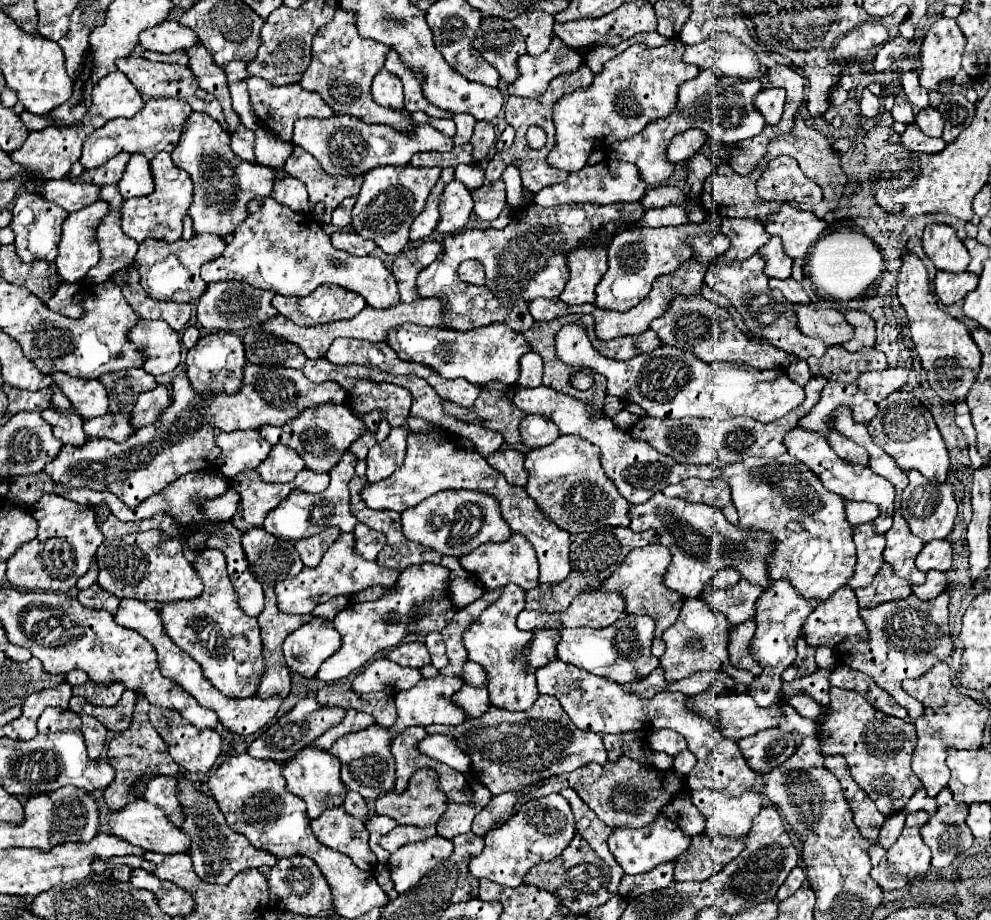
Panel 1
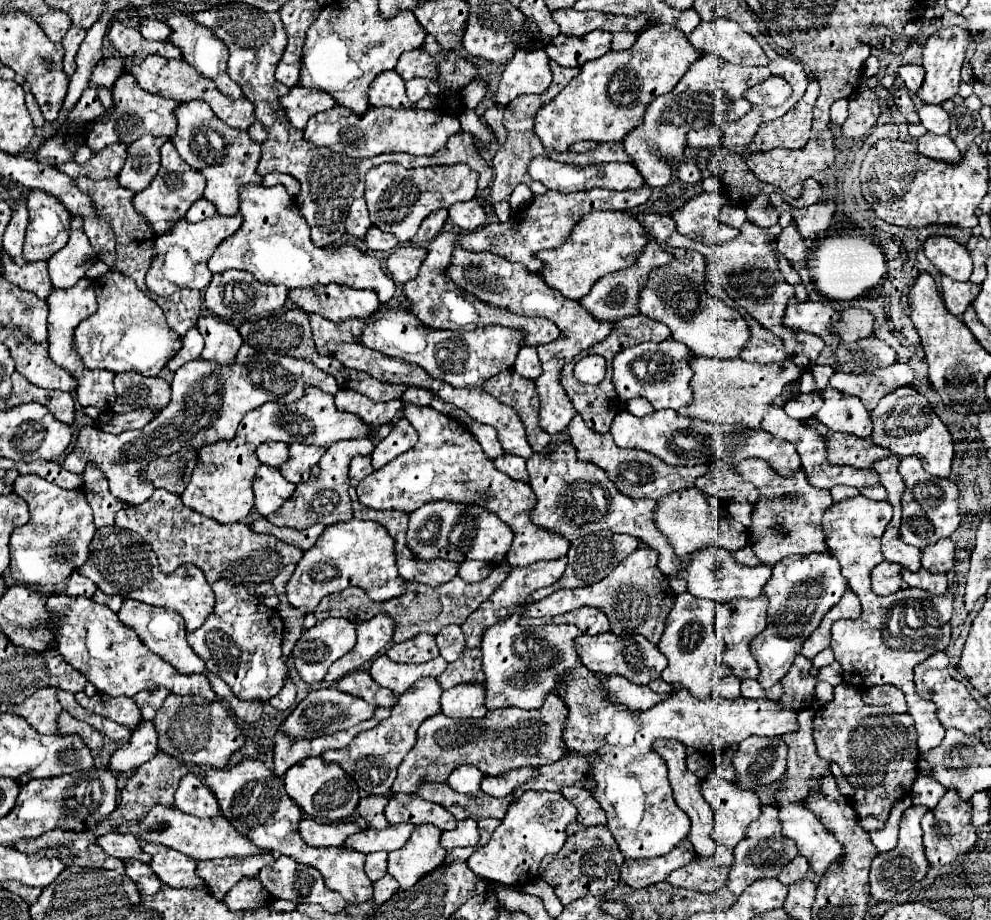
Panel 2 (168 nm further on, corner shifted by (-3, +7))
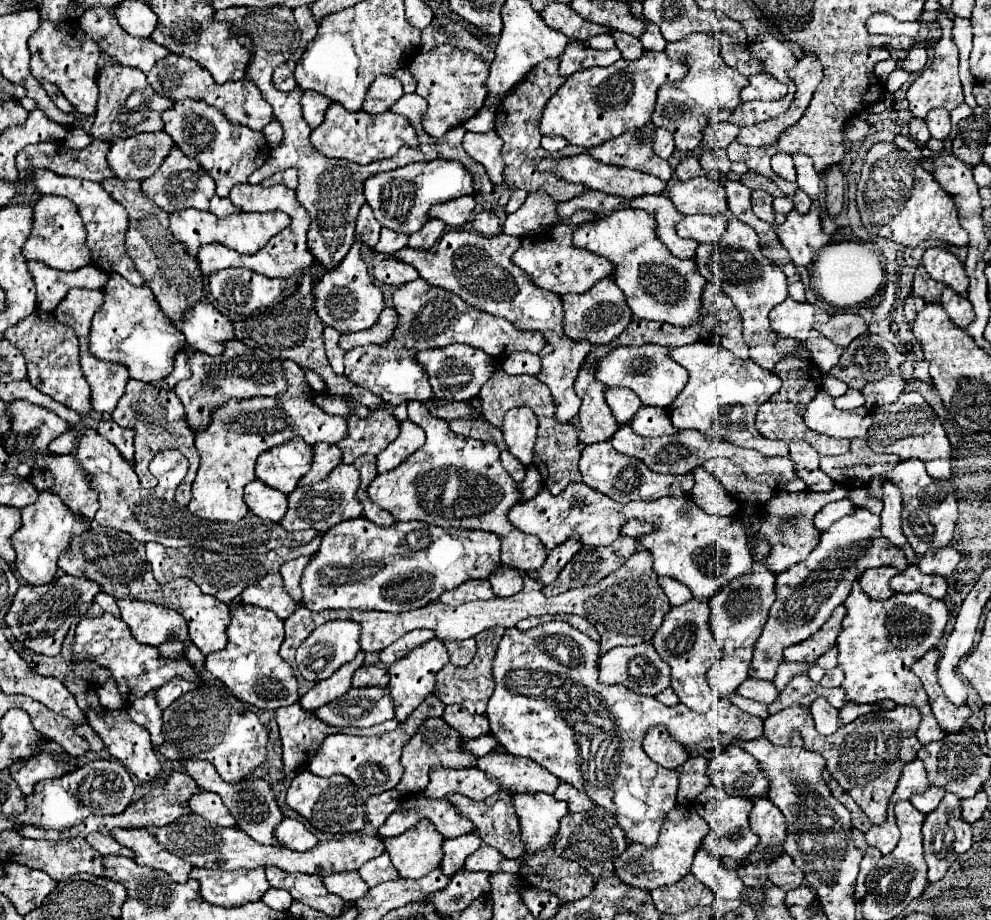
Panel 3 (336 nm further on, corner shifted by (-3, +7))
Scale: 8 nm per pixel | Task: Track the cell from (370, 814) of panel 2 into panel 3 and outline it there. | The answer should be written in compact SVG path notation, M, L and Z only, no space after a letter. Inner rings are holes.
M390 789L390 791L384 791L380 795L370 795L366 805L364 805L364 811L366 811L366 817L370 821L372 827L380 829L384 823L386 823L386 817L398 809L400 805L400 797L396 789Z

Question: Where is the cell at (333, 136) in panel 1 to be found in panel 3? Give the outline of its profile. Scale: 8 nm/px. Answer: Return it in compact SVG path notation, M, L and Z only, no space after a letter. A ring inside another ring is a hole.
M332 103L328 107L320 127L312 129L310 143L316 147L316 151L320 151L326 157L340 157L340 159L348 159L348 161L366 165L366 163L396 155L398 149L404 145L408 145L412 149L418 147L418 135L414 131L412 123L398 113L392 113L392 111L378 113L378 115L370 115L366 111L350 113L340 103Z

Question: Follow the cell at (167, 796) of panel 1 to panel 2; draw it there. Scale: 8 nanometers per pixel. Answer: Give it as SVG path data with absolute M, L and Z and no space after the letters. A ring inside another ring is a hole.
M188 773L182 777L180 787L176 791L176 809L194 815L194 817L218 817L220 805L214 793L198 779L196 775Z

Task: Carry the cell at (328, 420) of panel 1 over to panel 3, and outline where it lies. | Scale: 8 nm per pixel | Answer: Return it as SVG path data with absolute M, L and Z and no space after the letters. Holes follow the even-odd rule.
M284 361L288 391L278 397L256 397L244 401L230 401L214 413L210 425L196 433L196 449L200 453L200 467L192 483L192 499L188 509L198 519L216 523L238 523L248 513L244 503L244 487L256 479L256 457L294 437L302 437L306 443L338 443L346 437L346 417L328 415L318 407L310 395L314 393L306 381L304 369L294 361Z

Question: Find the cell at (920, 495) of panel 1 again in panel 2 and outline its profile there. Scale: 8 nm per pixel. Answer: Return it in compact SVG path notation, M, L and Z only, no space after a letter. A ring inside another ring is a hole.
M904 457L900 461L900 475L904 479L906 491L902 495L902 541L924 549L944 537L950 537L960 525L960 511L958 511L958 487L948 479L934 477L922 469L918 457Z

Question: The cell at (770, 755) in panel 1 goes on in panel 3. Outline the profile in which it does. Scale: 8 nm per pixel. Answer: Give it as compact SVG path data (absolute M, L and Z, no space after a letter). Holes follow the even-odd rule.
M730 745L726 751L710 761L710 783L720 785L730 795L760 797L768 791L770 779L764 775L760 763L742 747Z

